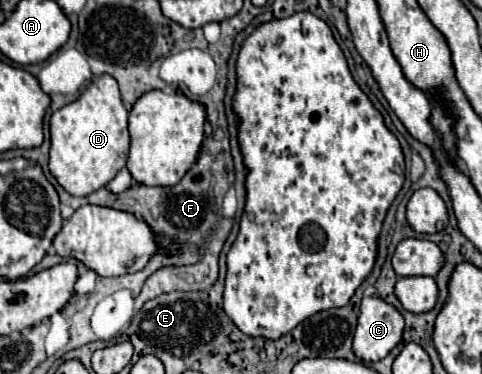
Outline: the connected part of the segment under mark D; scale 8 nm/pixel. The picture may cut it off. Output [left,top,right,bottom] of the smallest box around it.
[49,74,129,196]

